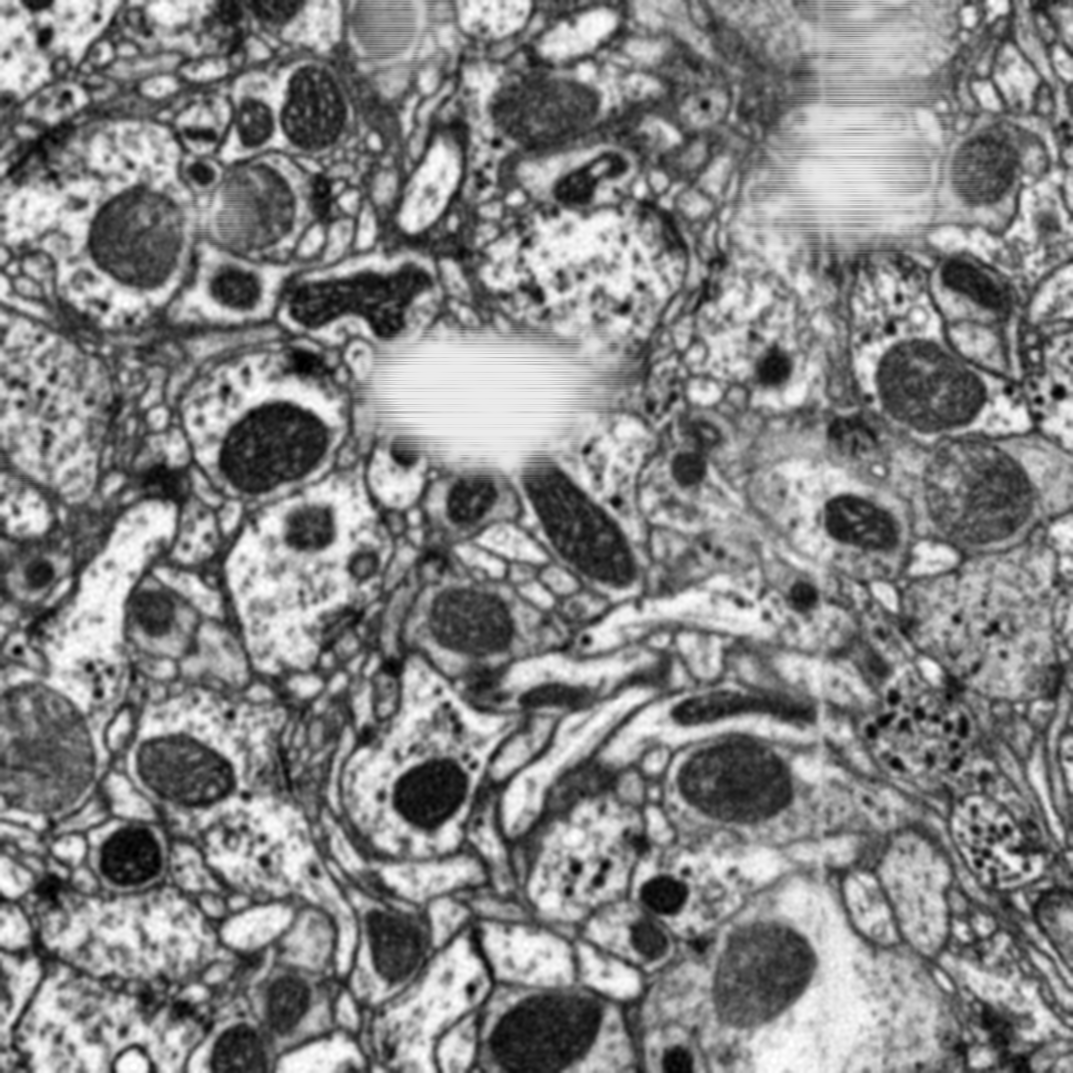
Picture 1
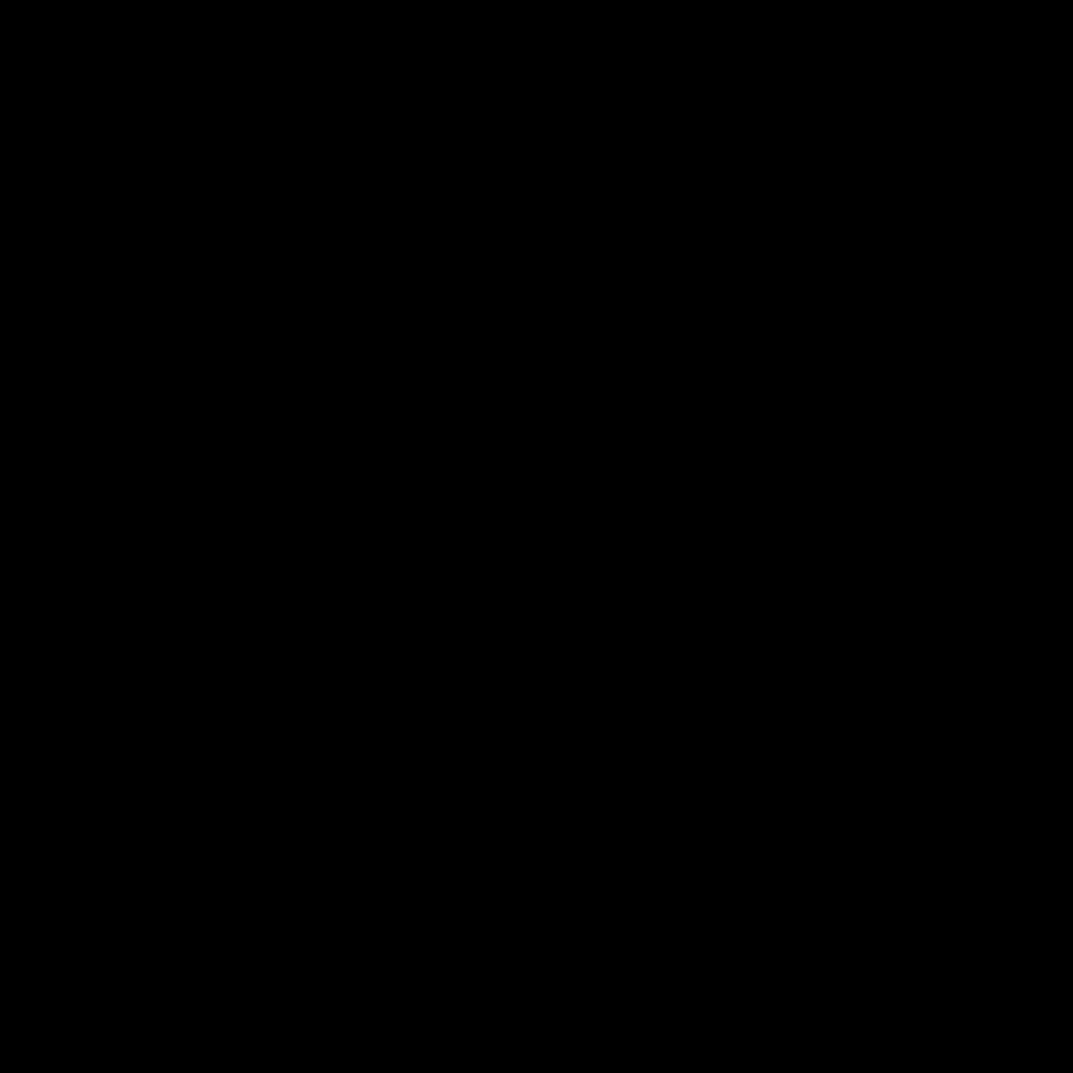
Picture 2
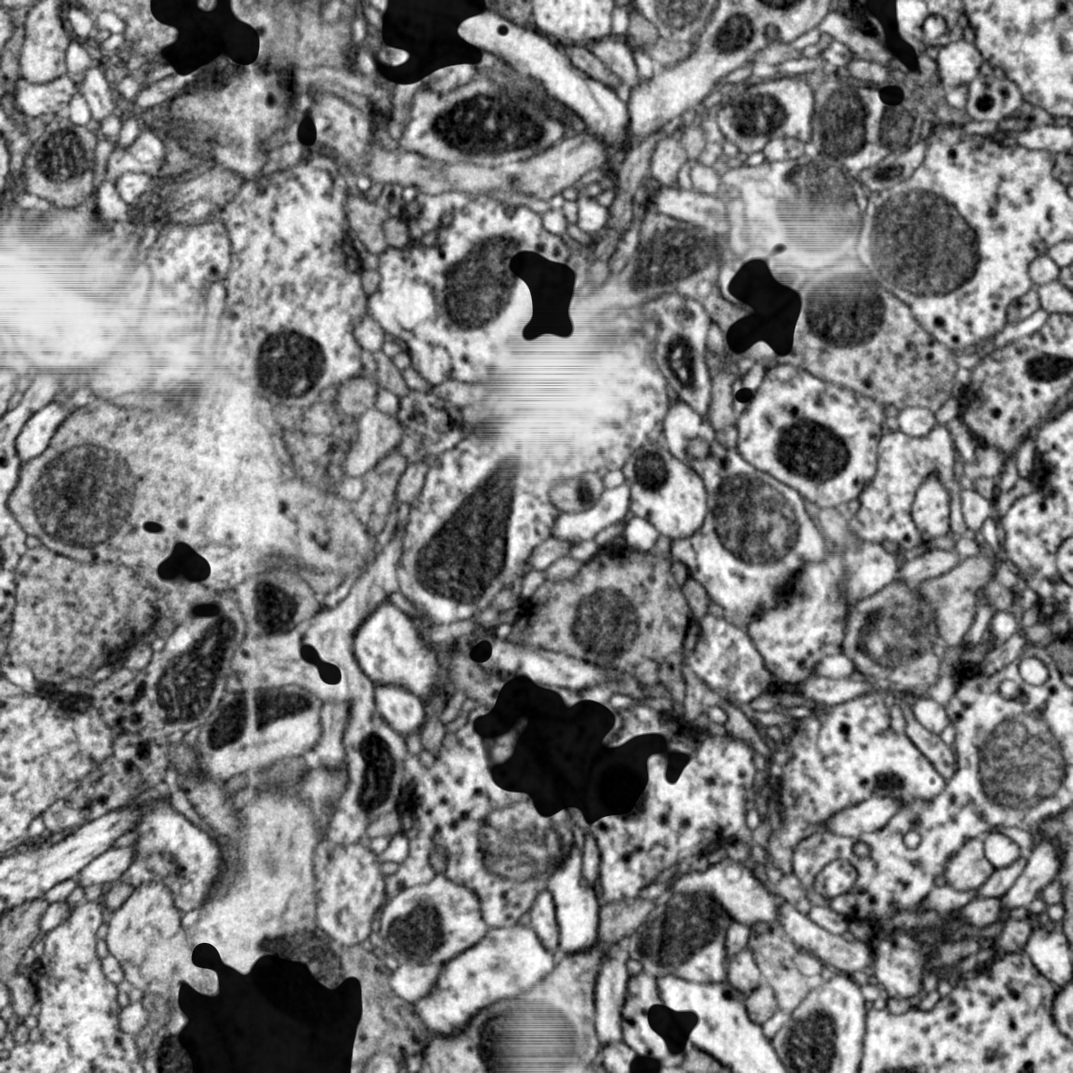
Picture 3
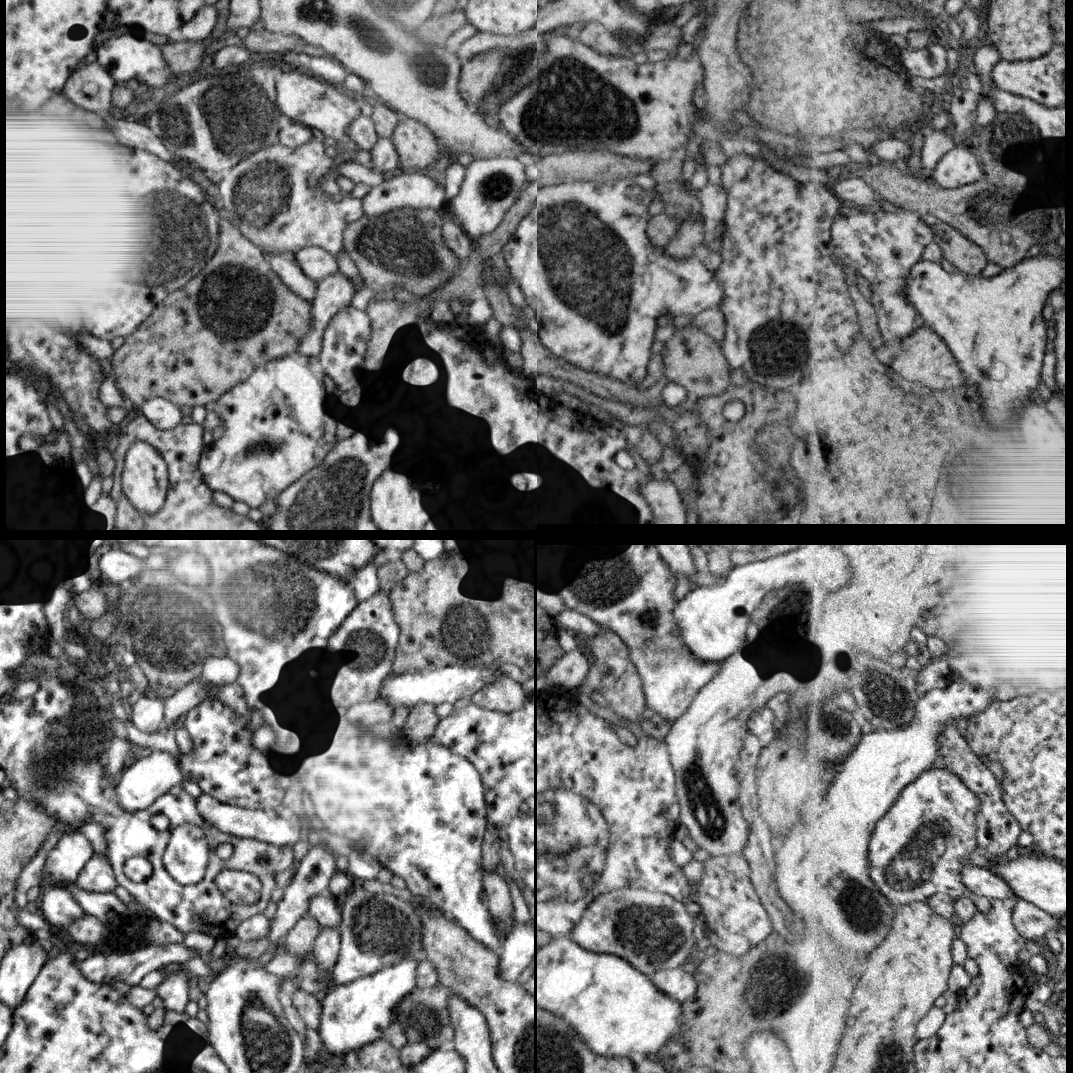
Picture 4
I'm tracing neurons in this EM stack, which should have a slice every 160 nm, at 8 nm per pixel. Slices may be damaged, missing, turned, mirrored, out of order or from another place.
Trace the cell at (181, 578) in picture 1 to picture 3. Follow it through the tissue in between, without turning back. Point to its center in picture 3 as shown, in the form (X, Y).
(936, 563)

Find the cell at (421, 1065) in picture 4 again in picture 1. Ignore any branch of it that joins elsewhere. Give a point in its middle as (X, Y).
(455, 1050)

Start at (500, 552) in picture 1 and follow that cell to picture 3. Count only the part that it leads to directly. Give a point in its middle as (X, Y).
(576, 528)

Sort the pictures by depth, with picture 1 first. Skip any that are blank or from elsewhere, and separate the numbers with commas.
1, 3, 4

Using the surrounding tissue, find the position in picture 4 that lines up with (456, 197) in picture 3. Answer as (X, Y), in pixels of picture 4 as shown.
(608, 184)

